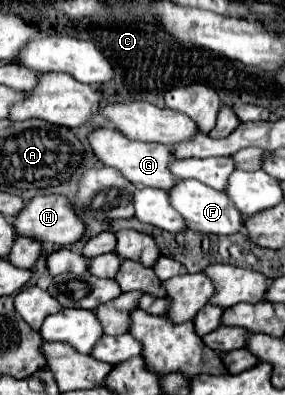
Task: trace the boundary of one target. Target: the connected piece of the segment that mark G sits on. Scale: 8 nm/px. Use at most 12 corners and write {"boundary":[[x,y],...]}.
{"boundary":[[115,129],[89,135],[103,165],[137,187],[177,181],[169,145],[131,141]]}

